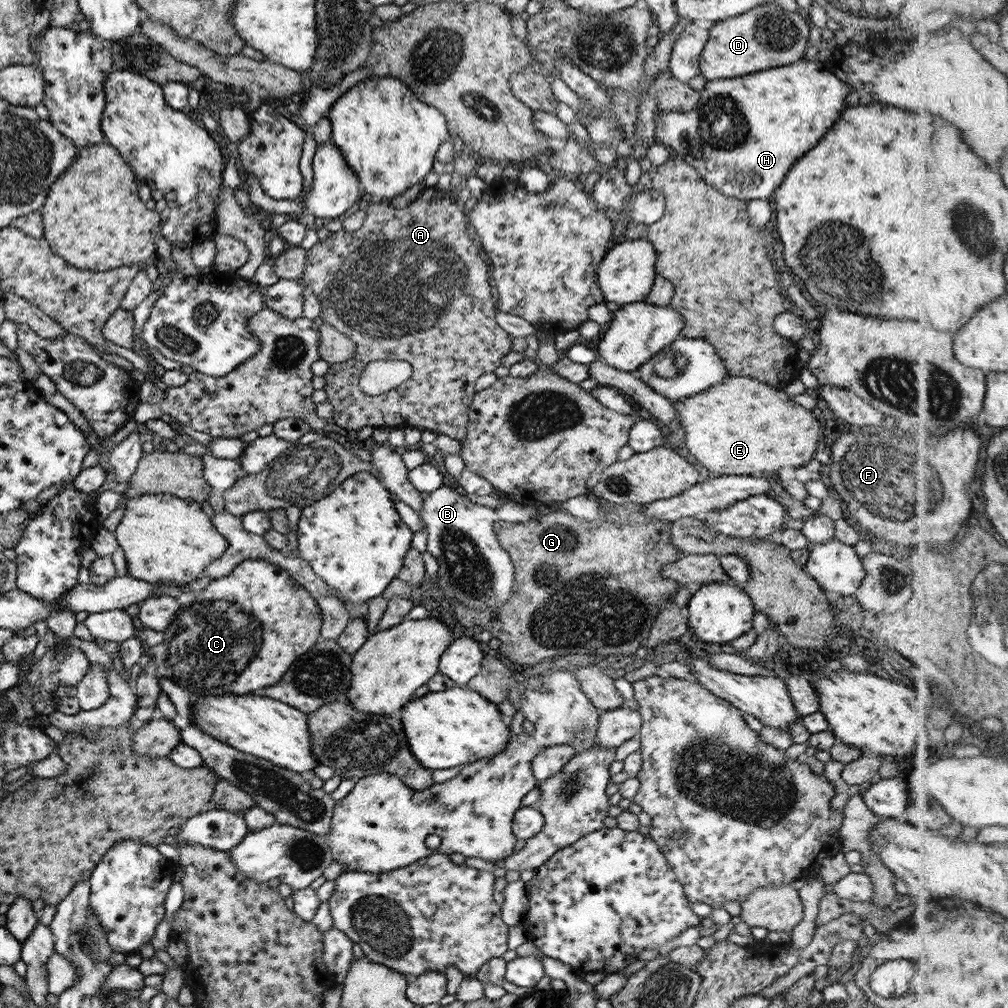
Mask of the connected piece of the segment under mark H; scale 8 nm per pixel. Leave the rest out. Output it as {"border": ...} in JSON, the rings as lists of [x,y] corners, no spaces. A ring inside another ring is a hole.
{"border":[[[816,60],[811,61],[795,61],[785,66],[774,66],[761,70],[760,72],[753,72],[749,75],[727,78],[723,80],[709,80],[705,82],[704,90],[698,92],[697,102],[693,105],[692,109],[687,112],[658,112],[655,110],[654,113],[654,137],[658,144],[663,145],[665,148],[683,161],[689,166],[692,166],[698,174],[698,177],[718,190],[721,194],[726,197],[733,197],[741,201],[749,201],[755,199],[767,199],[773,194],[773,191],[777,188],[777,185],[781,182],[783,175],[791,168],[791,165],[799,160],[805,152],[809,152],[809,148],[813,144],[819,142],[821,138],[821,132],[825,132],[825,128],[829,128],[829,124],[839,116],[837,112],[841,112],[844,106],[847,105],[845,102],[846,95],[851,91],[849,85],[841,83],[841,81],[835,79],[835,76],[831,75],[825,68],[824,63]]]}

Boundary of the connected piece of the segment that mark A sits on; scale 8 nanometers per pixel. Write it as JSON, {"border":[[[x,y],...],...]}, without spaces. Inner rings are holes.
{"border":[[[433,186],[424,187],[417,197],[400,211],[388,208],[383,202],[375,200],[364,200],[364,219],[359,229],[347,231],[340,229],[336,232],[330,232],[324,240],[318,240],[311,249],[306,250],[305,266],[299,282],[305,287],[305,292],[312,293],[320,304],[320,315],[322,322],[328,324],[344,334],[354,344],[353,354],[343,362],[330,363],[328,371],[323,374],[324,385],[322,391],[326,394],[326,401],[333,407],[330,418],[333,422],[343,428],[348,433],[357,433],[364,427],[382,426],[389,428],[417,428],[431,430],[434,433],[445,434],[449,438],[460,441],[466,433],[466,424],[468,423],[469,405],[471,404],[474,392],[474,380],[484,374],[493,373],[493,370],[499,366],[499,360],[510,351],[511,337],[496,323],[490,288],[485,288],[485,304],[481,304],[481,284],[463,284],[467,278],[467,270],[471,272],[469,266],[477,260],[479,264],[480,257],[477,255],[476,247],[469,239],[469,232],[465,229],[465,220],[463,219],[463,209],[455,205],[449,196],[446,187]],[[374,360],[399,360],[409,363],[411,372],[409,378],[404,380],[401,385],[378,394],[374,397],[368,397],[360,391],[358,380],[361,371],[368,362]]]}

